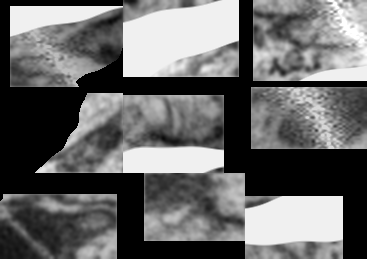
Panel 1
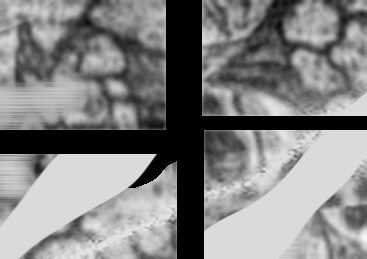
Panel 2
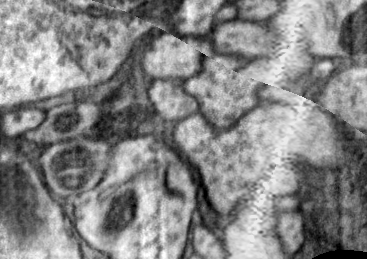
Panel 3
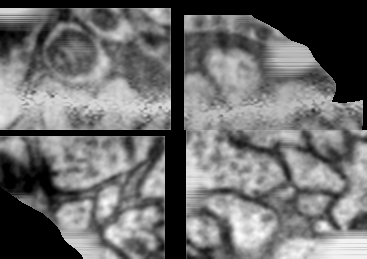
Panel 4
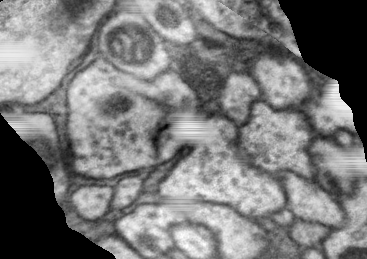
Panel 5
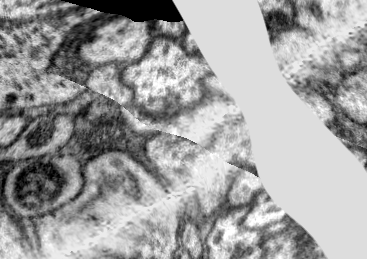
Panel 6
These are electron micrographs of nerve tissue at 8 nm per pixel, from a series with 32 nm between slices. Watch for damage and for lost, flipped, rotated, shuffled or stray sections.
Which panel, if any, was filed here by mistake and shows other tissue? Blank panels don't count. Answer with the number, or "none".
1

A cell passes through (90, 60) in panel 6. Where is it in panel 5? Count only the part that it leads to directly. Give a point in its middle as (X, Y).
(284, 84)

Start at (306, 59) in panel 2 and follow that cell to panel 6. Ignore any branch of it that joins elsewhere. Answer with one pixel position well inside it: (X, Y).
(105, 86)

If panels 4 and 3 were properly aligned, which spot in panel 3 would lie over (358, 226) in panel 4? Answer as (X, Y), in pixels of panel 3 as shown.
(347, 41)

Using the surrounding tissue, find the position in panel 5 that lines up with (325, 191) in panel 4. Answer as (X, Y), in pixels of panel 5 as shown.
(320, 220)

